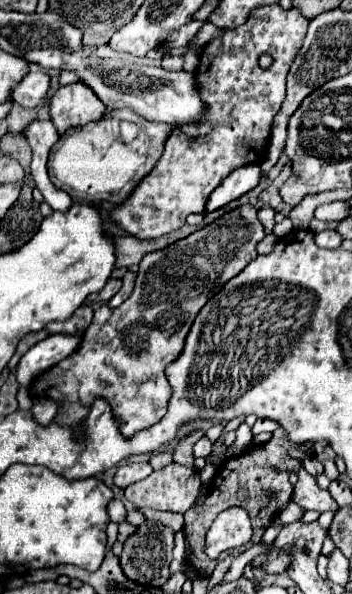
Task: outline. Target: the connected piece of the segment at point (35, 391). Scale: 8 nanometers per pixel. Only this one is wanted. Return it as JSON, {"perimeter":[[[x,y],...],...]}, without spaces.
{"perimeter":[[[241,205],[239,209],[225,213],[215,223],[173,243],[171,247],[147,253],[139,263],[133,295],[117,309],[109,309],[107,305],[101,305],[99,309],[95,309],[93,323],[87,327],[79,351],[75,351],[71,357],[63,359],[49,371],[43,371],[41,375],[37,375],[29,387],[31,397],[53,399],[59,405],[55,421],[61,427],[67,427],[71,431],[77,431],[77,427],[83,427],[81,419],[87,419],[89,407],[93,405],[95,399],[103,399],[109,403],[113,417],[119,423],[119,431],[127,439],[139,433],[141,429],[149,429],[155,423],[159,423],[163,415],[167,413],[167,403],[171,399],[171,385],[165,377],[165,367],[181,355],[185,347],[185,337],[197,313],[201,311],[201,307],[211,297],[215,297],[217,291],[229,279],[233,279],[241,269],[245,269],[257,257],[255,245],[263,237],[265,237],[265,231],[257,219],[257,211],[251,205]]]}

